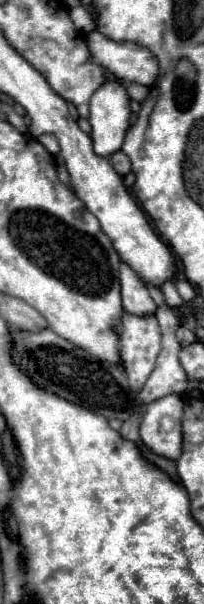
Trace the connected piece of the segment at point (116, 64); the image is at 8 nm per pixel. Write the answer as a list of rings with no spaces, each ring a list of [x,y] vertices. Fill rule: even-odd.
[[[99,31],[87,35],[87,45],[91,49],[93,61],[103,65],[117,79],[127,83],[139,83],[145,87],[155,85],[155,79],[159,75],[159,63],[149,49],[129,41],[111,41]]]

